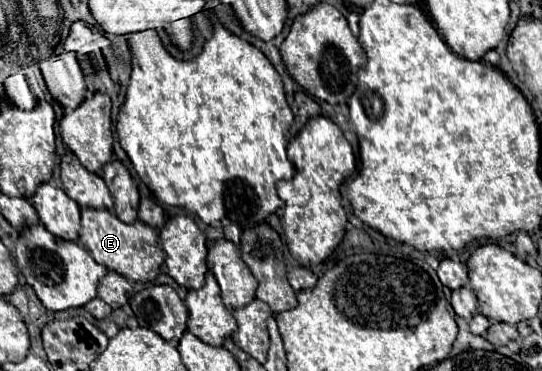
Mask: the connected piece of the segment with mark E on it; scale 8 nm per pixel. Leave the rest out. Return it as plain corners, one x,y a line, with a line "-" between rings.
81,208
79,244
89,250
95,262
107,266
113,272
119,272
133,282
153,282
161,272
161,262
165,260
161,258
165,252
155,228
143,224
141,220
125,224
109,210

